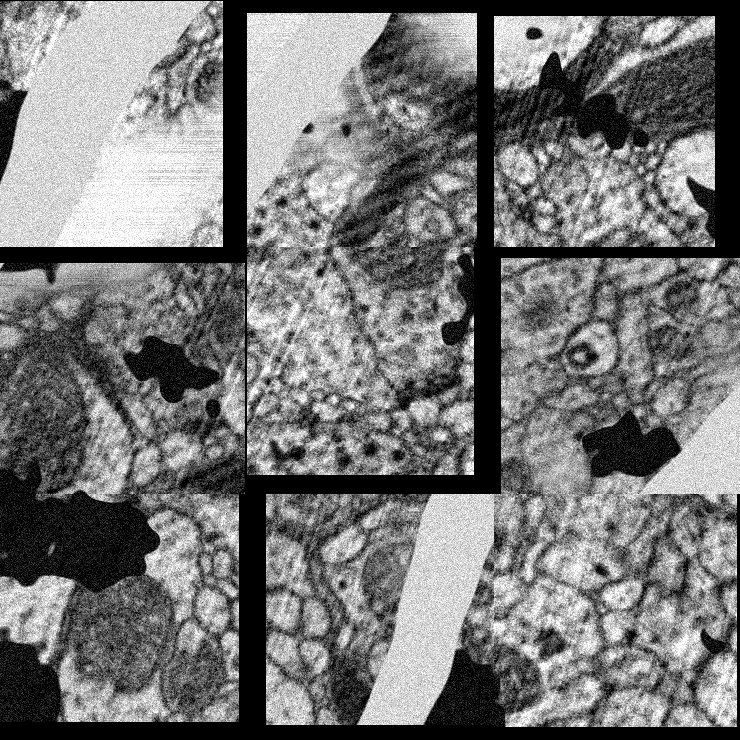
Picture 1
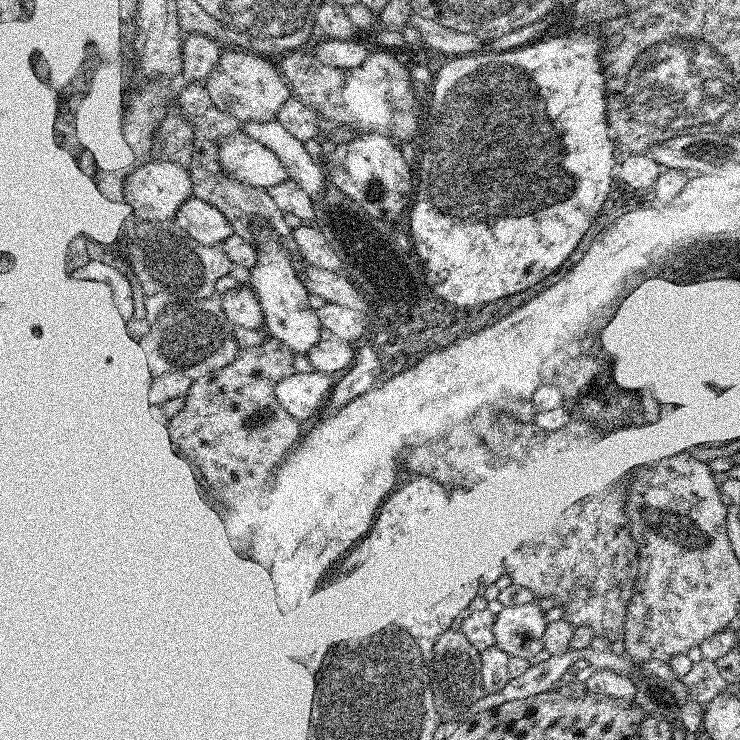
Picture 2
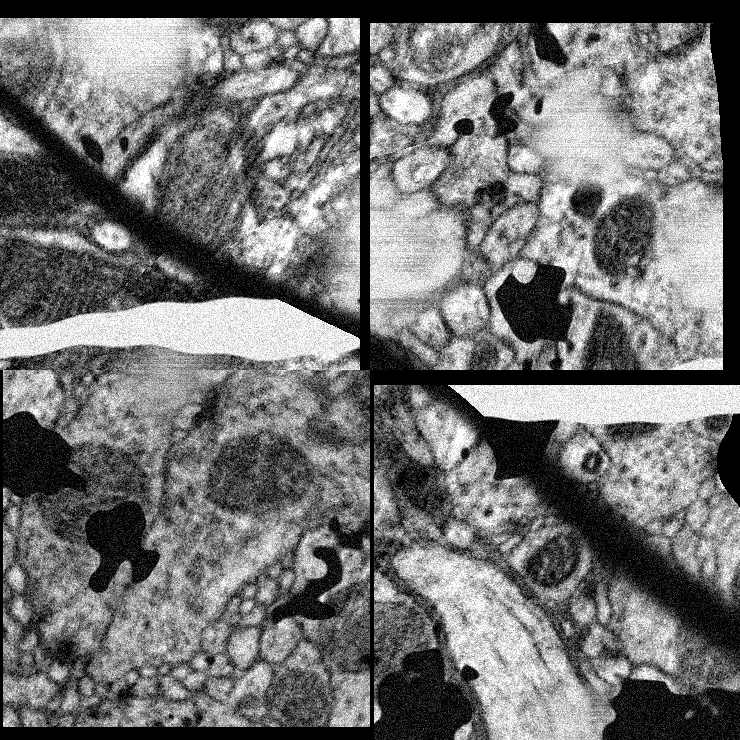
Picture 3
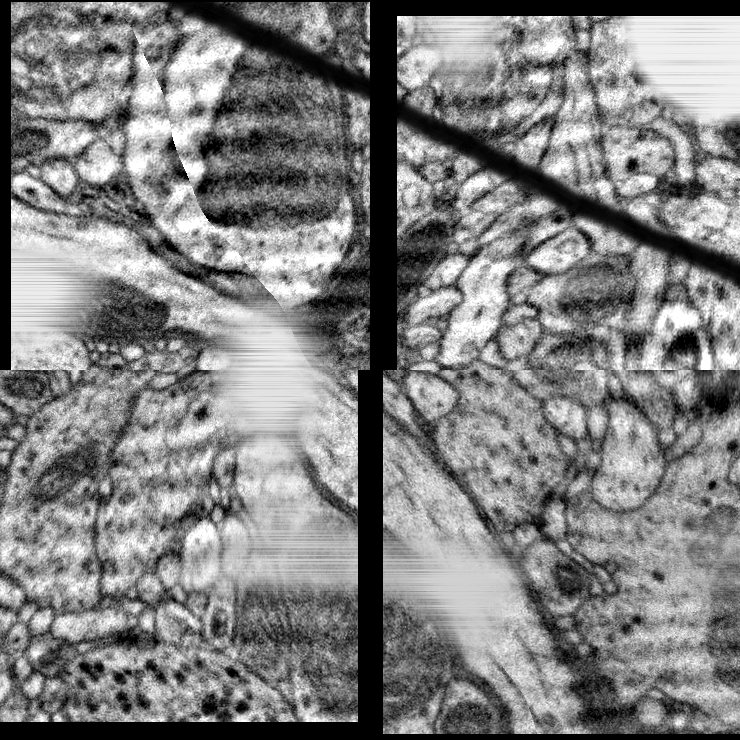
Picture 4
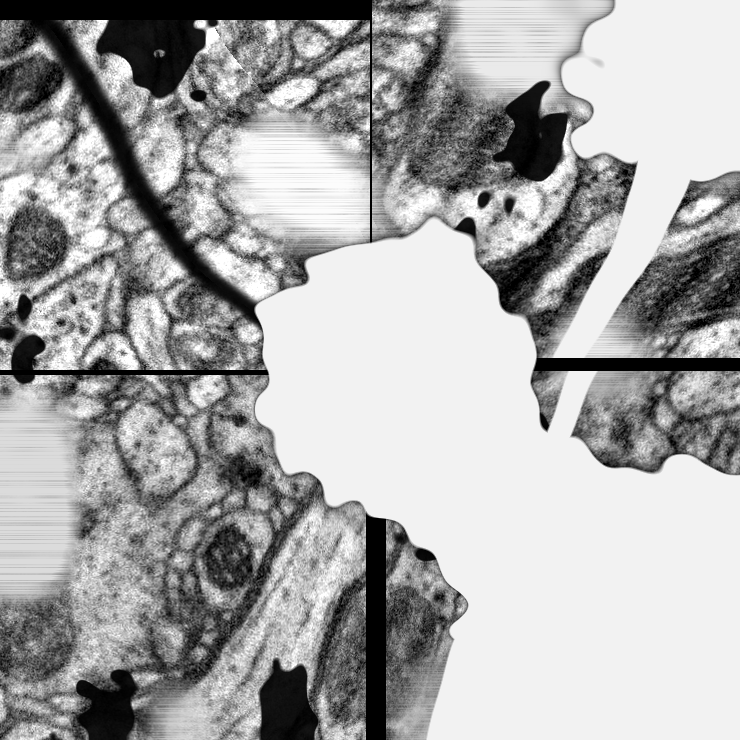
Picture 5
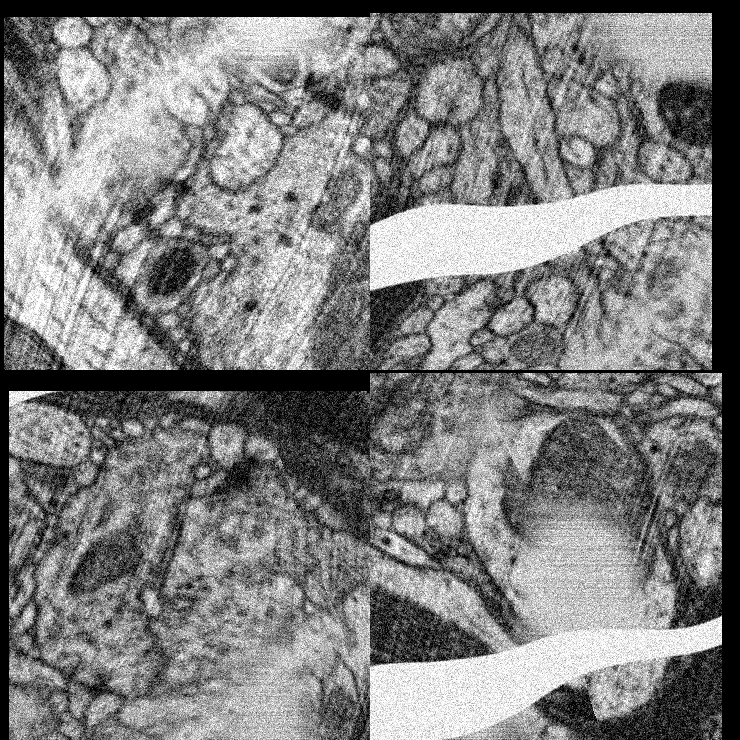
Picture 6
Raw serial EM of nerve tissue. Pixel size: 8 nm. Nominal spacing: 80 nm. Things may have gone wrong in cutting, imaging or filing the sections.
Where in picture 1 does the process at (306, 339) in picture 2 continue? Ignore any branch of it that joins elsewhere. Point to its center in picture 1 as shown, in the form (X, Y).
(282, 709)

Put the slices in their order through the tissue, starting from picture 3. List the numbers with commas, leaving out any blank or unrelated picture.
3, 1, 5, 6, 4, 2

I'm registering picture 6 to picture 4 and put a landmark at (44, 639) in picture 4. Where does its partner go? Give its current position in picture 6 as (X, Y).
(109, 726)

